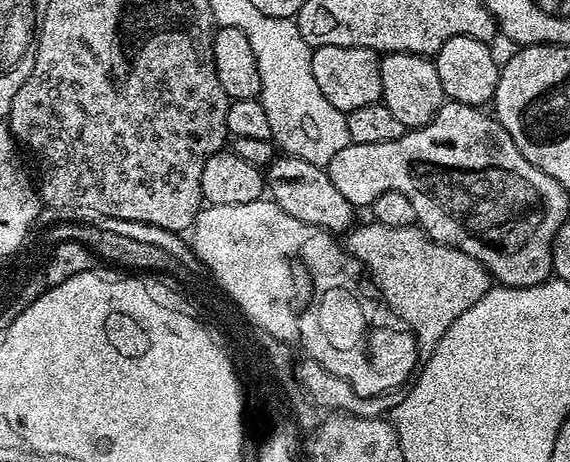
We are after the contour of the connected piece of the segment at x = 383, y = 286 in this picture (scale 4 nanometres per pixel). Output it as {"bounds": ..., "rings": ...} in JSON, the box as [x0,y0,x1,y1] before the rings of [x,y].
{"bounds":[347,222,489,352],"rings":[[[368,222],[348,232],[347,249],[361,262],[392,314],[412,331],[418,352],[431,352],[449,326],[489,292],[489,270],[475,257],[467,257],[467,253],[435,241],[420,226],[391,229],[391,225]]]}

